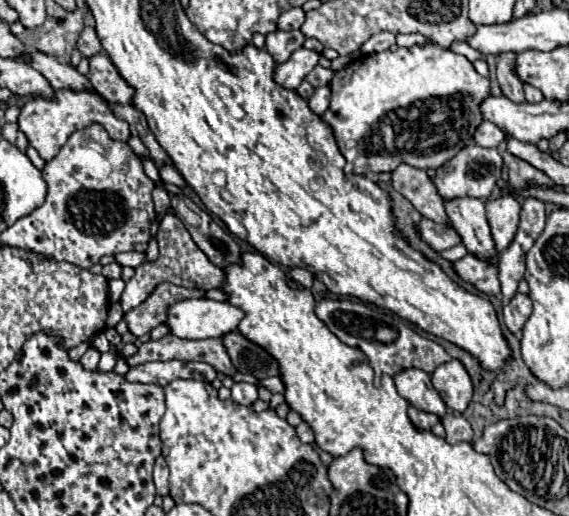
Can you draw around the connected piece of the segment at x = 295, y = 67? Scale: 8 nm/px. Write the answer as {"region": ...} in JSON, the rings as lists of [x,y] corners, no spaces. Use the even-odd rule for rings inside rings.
{"region":[[[299,48],[291,54],[287,62],[275,66],[273,80],[287,90],[295,90],[305,80],[305,76],[317,66],[317,62],[319,62],[319,54],[315,50]]]}

